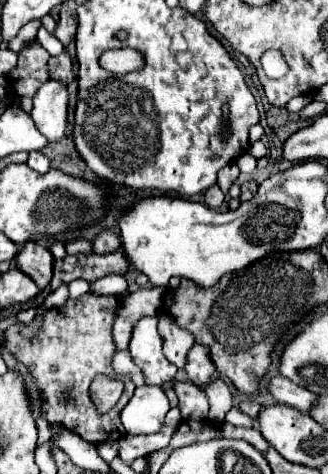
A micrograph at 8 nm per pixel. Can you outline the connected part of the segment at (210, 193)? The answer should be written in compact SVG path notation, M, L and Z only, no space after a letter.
M211 186L211 188L205 192L205 204L207 204L209 208L219 208L223 202L225 202L225 196L223 196L223 192L219 190L219 186Z

